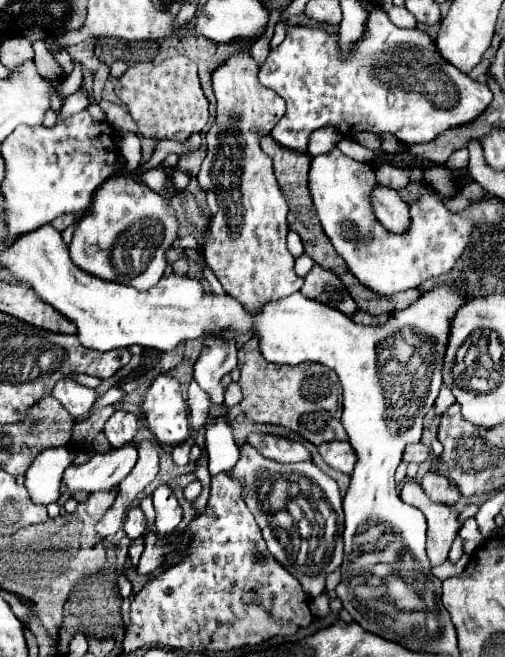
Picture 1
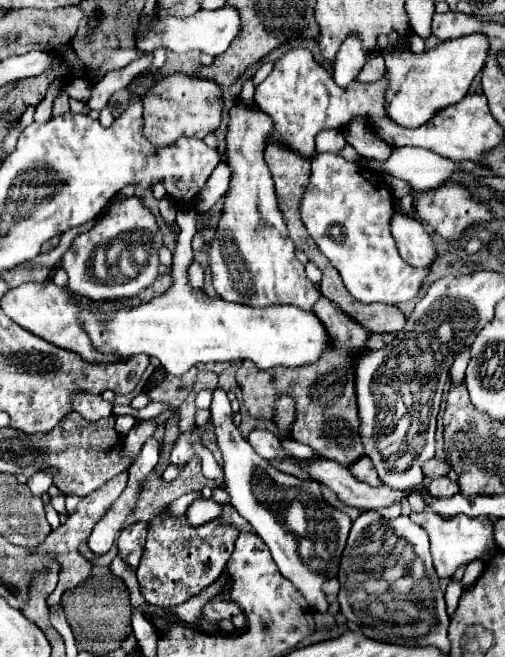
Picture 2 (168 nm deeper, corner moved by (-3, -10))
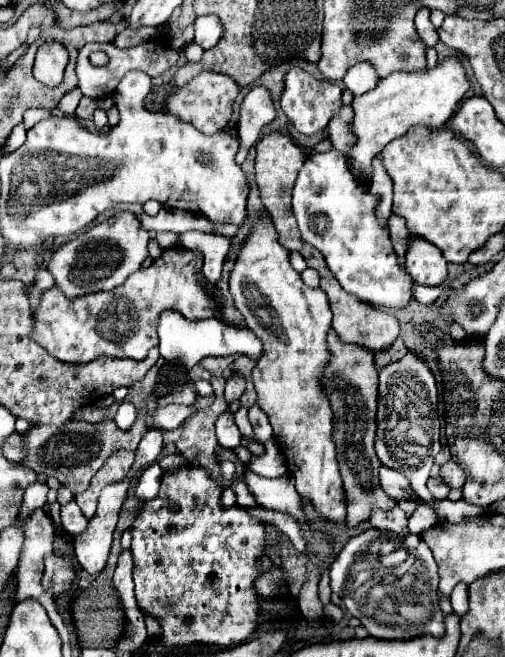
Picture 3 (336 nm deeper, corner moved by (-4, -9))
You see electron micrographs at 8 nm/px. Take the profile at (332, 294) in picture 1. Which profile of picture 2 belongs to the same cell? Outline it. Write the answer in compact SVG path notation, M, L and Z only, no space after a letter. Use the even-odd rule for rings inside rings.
M320 298L314 306L316 318L330 336L330 350L322 360L310 366L284 368L274 366L274 370L258 370L250 360L244 360L236 370L236 382L242 388L246 410L260 420L272 420L272 408L278 394L288 392L296 400L296 420L292 428L294 440L308 444L318 454L328 460L334 460L342 466L352 466L358 458L364 456L364 446L358 436L358 404L354 394L354 354L366 350L368 332L358 326L352 318L342 314L332 302Z

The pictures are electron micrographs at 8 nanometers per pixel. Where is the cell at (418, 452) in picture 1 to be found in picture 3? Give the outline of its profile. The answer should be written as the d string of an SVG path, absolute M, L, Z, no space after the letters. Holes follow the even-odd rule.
M447 461L441 465L441 479L451 487L451 489L459 489L465 483L465 473L463 469L455 463L455 461Z

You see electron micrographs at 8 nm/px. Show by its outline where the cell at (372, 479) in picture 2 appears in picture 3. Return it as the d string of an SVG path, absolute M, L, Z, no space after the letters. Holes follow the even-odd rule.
M381 467L381 469L379 469L379 479L381 479L383 491L385 491L391 499L397 499L397 501L399 501L399 499L407 499L407 497L415 495L413 489L411 489L411 485L409 485L409 481L407 481L407 477L405 477L403 473L395 471L395 469Z

